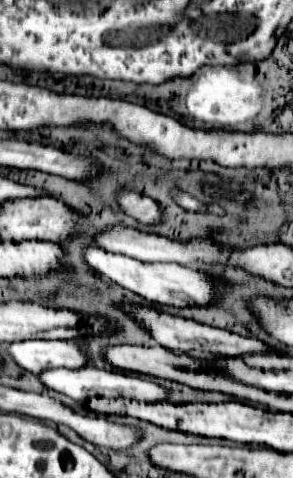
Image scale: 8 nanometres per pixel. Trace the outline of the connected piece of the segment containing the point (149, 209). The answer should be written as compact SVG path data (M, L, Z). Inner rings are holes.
M131 191L119 193L119 205L125 209L127 215L131 215L141 225L153 225L153 223L161 221L157 203L149 197L139 195L139 193L131 193Z

